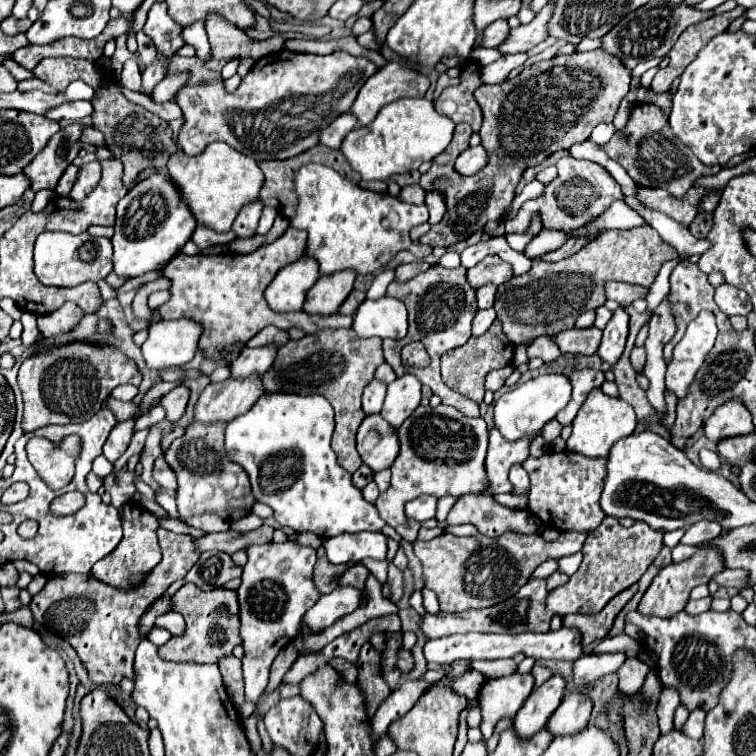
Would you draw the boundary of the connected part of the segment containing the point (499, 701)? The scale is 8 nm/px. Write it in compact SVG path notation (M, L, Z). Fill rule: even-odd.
M510 674L502 678L492 678L484 682L480 688L478 704L482 708L482 724L480 730L484 740L488 740L494 732L494 726L500 718L512 718L522 708L530 692L534 690L532 674Z

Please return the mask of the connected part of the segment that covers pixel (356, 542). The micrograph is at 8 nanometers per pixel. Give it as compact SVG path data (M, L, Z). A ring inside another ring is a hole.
M358 532L328 538L328 560L332 564L362 562L364 558L386 558L386 536L382 532Z

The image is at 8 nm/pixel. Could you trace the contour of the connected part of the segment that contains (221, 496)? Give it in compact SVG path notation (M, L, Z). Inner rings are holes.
M190 424L186 434L172 442L164 458L178 476L176 502L182 516L216 512L226 522L232 522L250 514L252 506L256 504L250 492L248 474L238 464L232 464L224 452L224 424Z

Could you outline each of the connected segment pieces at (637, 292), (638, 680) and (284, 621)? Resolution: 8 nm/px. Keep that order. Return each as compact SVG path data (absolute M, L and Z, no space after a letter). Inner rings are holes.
M608 282L608 284L606 284L606 296L608 296L608 300L616 300L616 302L620 302L622 308L626 308L626 306L630 306L636 298L646 296L646 290L644 290L644 288L638 288L638 286L632 286L632 284Z
M628 658L620 670L618 670L618 676L620 676L620 692L624 694L634 694L642 684L644 684L644 678L646 674L650 672L650 668L638 660L638 658Z
M268 542L250 546L246 552L248 562L244 566L242 584L236 592L240 604L240 638L244 648L242 676L246 684L246 698L256 702L268 686L270 664L274 662L276 654L298 636L300 622L320 598L320 592L312 578L316 564L314 548L306 548L296 542Z

